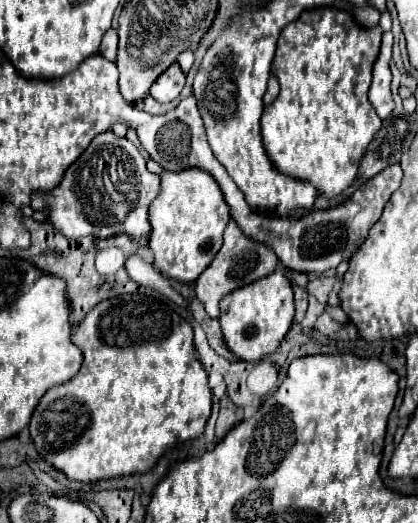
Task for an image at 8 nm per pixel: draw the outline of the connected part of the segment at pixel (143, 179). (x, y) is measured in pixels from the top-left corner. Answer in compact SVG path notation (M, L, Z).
M104 131L92 139L88 149L66 171L62 183L50 193L34 193L32 209L50 209L52 225L70 239L118 233L140 239L148 235L148 205L160 193L160 177L146 169L146 159L128 141Z

